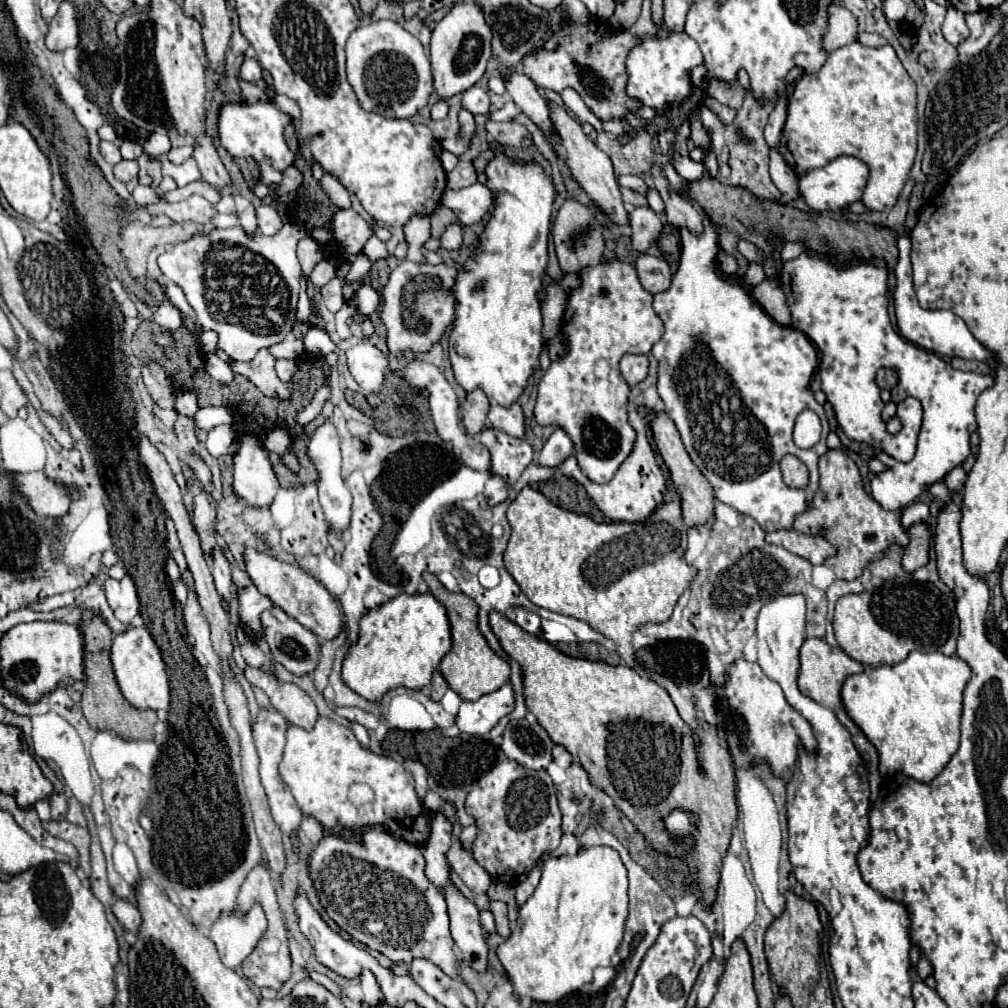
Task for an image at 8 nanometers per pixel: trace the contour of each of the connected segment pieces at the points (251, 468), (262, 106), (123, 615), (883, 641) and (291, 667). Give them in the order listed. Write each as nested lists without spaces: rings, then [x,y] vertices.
[[[241,434],[233,460],[235,494],[257,508],[269,506],[281,486],[269,460],[269,450],[263,446],[263,442],[251,434]]]
[[[225,102],[217,114],[219,140],[231,158],[253,156],[255,162],[261,162],[265,160],[265,156],[269,156],[277,172],[283,172],[295,162],[295,152],[291,152],[291,148],[283,138],[283,130],[289,124],[291,124],[291,116],[281,112],[273,102],[255,102],[255,104]]]
[[[125,576],[121,580],[107,578],[105,594],[107,594],[107,602],[119,622],[129,624],[139,614],[137,590],[135,590],[135,582],[131,580],[131,576]]]
[[[895,578],[883,582],[879,588],[839,598],[835,606],[833,630],[839,648],[847,656],[875,668],[881,664],[893,666],[905,660],[913,650],[953,656],[959,636],[959,618],[953,596],[943,594],[931,582]]]
[[[271,606],[261,614],[263,638],[271,648],[275,662],[293,674],[309,674],[319,660],[317,636],[287,616],[279,606]]]

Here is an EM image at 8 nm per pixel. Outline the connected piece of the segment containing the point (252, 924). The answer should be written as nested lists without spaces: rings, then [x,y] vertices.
[[[253,904],[247,914],[239,910],[221,912],[209,930],[209,938],[217,946],[221,962],[229,968],[239,968],[241,962],[253,952],[257,940],[265,934],[267,920],[261,904]]]

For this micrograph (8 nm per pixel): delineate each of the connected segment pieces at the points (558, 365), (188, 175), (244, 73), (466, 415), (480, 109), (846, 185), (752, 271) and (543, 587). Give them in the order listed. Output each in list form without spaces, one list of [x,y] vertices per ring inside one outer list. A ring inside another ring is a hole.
[[[607,260],[595,268],[585,268],[581,272],[583,286],[569,294],[567,310],[563,316],[563,334],[569,338],[569,354],[563,360],[551,362],[549,370],[543,374],[537,390],[537,404],[535,404],[535,418],[539,424],[547,426],[563,426],[573,440],[575,456],[579,460],[581,470],[593,482],[609,482],[621,462],[629,456],[635,430],[627,422],[627,396],[629,384],[619,374],[619,360],[623,354],[647,354],[651,352],[653,344],[663,336],[661,318],[653,312],[651,302],[653,296],[641,286],[639,276],[633,266]]]
[[[163,158],[161,160],[161,174],[171,176],[177,182],[177,186],[187,186],[195,180],[201,180],[201,172],[199,172],[195,158],[187,158],[183,164],[173,164],[171,160]]]
[[[245,58],[241,64],[241,74],[239,74],[245,82],[253,82],[261,78],[261,66],[255,58]]]
[[[473,390],[467,394],[461,414],[463,414],[463,424],[469,436],[479,434],[487,426],[487,412],[489,412],[489,400],[481,390]]]
[[[479,86],[467,88],[463,92],[463,108],[467,108],[473,114],[487,114],[489,112],[489,96],[487,96],[487,90],[483,90]]]
[[[839,156],[837,160],[833,160],[831,164],[823,166],[823,168],[803,172],[801,176],[797,176],[797,184],[799,184],[801,196],[805,198],[805,202],[809,204],[811,210],[837,212],[837,210],[845,208],[847,204],[861,198],[865,184],[867,184],[867,178],[869,178],[869,168],[865,162],[861,162],[853,156]]]
[[[751,264],[749,270],[747,270],[747,274],[743,276],[743,284],[745,284],[747,288],[753,288],[753,286],[757,286],[757,284],[763,282],[763,280],[765,280],[765,272],[763,272],[761,264]]]
[[[525,486],[525,488],[517,494],[517,498],[509,504],[507,520],[509,520],[513,532],[511,532],[509,546],[507,546],[507,550],[505,550],[505,568],[507,568],[507,572],[515,578],[515,582],[517,582],[519,588],[525,592],[525,596],[527,596],[533,604],[537,604],[537,606],[541,606],[541,608],[547,608],[547,610],[551,610],[551,612],[565,614],[565,616],[573,616],[573,618],[577,618],[577,620],[587,622],[593,630],[601,632],[605,638],[609,638],[609,640],[615,644],[619,656],[625,660],[627,666],[637,666],[637,662],[635,662],[635,658],[633,658],[633,644],[631,644],[633,632],[635,632],[639,626],[649,624],[649,622],[665,622],[665,620],[671,616],[671,612],[673,612],[673,608],[675,608],[679,596],[689,588],[689,584],[691,584],[691,580],[693,580],[693,576],[695,576],[695,570],[693,570],[689,564],[683,562],[683,550],[685,550],[685,542],[687,542],[687,526],[685,526],[685,522],[683,522],[683,518],[681,518],[681,504],[679,504],[679,500],[671,500],[671,502],[667,502],[667,504],[661,504],[647,520],[637,522],[637,524],[627,524],[627,522],[601,522],[601,524],[597,524],[597,522],[593,522],[589,516],[583,516],[583,514],[577,514],[577,512],[559,508],[559,506],[553,504],[549,498],[545,498],[541,492],[537,492],[537,490],[533,490],[533,488]]]

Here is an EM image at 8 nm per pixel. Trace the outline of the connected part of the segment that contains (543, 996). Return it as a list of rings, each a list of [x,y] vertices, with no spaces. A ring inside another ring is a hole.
[[[595,846],[581,850],[575,856],[545,860],[539,886],[519,908],[517,924],[511,930],[511,936],[497,948],[497,958],[507,972],[513,994],[535,1002],[557,1002],[565,994],[571,994],[591,982],[593,970],[597,966],[609,966],[611,956],[623,938],[627,902],[627,870],[615,850]]]

